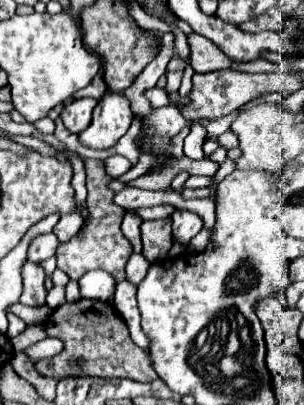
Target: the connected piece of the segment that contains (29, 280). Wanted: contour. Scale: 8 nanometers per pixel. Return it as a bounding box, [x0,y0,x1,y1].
[19,262,47,306]

